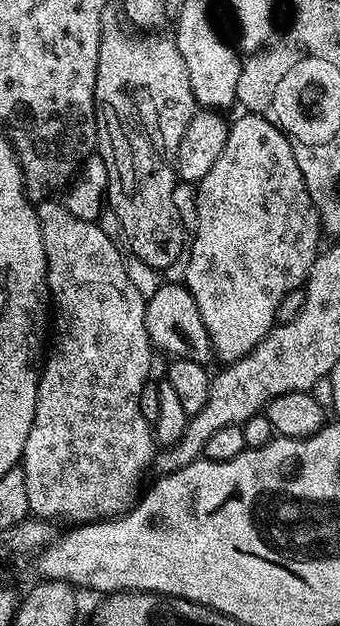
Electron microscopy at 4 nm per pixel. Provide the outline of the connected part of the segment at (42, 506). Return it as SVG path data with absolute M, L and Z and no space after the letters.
M47 198L37 205L40 234L44 238L44 254L46 255L46 286L49 299L52 301L52 343L48 355L40 368L38 377L38 393L36 394L36 414L32 418L32 430L28 430L28 442L24 442L24 454L20 466L24 470L24 482L28 482L28 506L37 519L47 522L70 520L66 522L93 522L108 520L130 511L140 496L138 483L142 475L153 465L156 455L156 441L151 421L140 414L140 390L151 379L150 352L152 345L148 338L148 326L144 322L147 299L142 297L132 284L127 270L127 257L123 249L117 248L115 237L104 234L101 223L84 218L76 218L66 209L65 203L57 199Z

